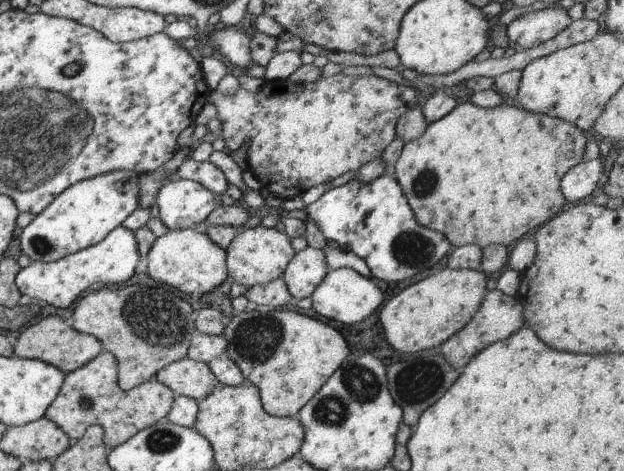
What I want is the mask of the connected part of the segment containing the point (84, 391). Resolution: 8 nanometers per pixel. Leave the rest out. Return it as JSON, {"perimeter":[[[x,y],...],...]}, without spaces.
{"perimeter":[[[105,350],[79,369],[65,375],[55,399],[45,410],[44,417],[63,430],[71,444],[80,439],[87,427],[98,425],[104,431],[104,446],[110,451],[143,428],[165,418],[175,397],[175,394],[155,377],[130,390],[122,390],[116,382],[118,365],[115,356]]]}

